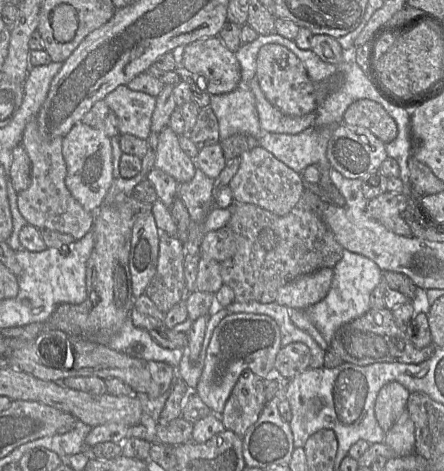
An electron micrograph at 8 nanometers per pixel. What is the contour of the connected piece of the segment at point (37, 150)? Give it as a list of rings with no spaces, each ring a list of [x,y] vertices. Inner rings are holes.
[[[35,118],[27,123],[22,145],[31,161],[32,181],[26,190],[18,193],[17,206],[29,225],[70,234],[78,240],[93,229],[95,213],[85,210],[66,187],[66,163],[62,154],[62,143],[61,136],[42,135]]]

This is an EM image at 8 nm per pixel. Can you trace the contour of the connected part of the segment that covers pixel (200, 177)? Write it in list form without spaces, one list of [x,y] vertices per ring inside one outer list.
[[[197,168],[191,181],[179,183],[178,197],[184,203],[193,222],[204,222],[215,207],[213,182],[214,180]]]

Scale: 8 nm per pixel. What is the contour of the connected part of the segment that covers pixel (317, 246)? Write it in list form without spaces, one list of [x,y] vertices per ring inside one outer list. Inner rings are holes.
[[[301,200],[284,216],[275,215],[253,204],[234,203],[227,226],[235,236],[236,251],[232,257],[220,263],[220,275],[223,284],[233,290],[236,302],[275,302],[281,287],[322,268],[333,268],[343,256],[344,248],[336,241],[333,233],[315,212],[303,208]]]

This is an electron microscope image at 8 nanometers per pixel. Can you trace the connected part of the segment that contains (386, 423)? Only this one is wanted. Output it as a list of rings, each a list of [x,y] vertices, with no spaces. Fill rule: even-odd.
[[[397,381],[385,384],[375,401],[375,417],[381,428],[388,431],[406,408],[410,392]]]

